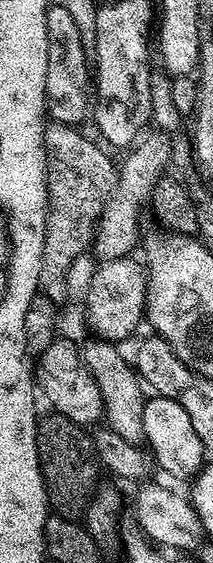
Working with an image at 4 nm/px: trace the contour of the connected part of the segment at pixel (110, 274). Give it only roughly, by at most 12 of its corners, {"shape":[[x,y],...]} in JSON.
{"shape":[[134,256],[96,268],[85,302],[96,338],[123,343],[147,312]]}

